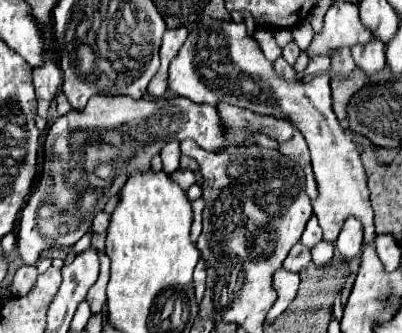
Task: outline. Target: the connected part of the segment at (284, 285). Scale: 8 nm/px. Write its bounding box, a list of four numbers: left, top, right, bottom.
[271,268,299,316]

